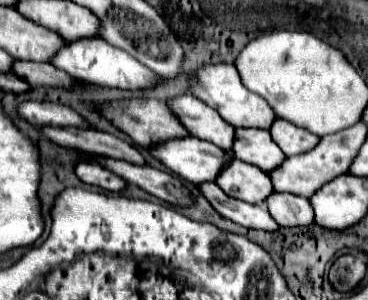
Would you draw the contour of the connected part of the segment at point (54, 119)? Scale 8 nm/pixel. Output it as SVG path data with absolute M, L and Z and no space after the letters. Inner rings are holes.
M22 102L18 106L18 116L28 120L34 126L40 124L52 124L52 126L78 126L86 128L86 122L68 106L62 104L50 104L50 102Z

